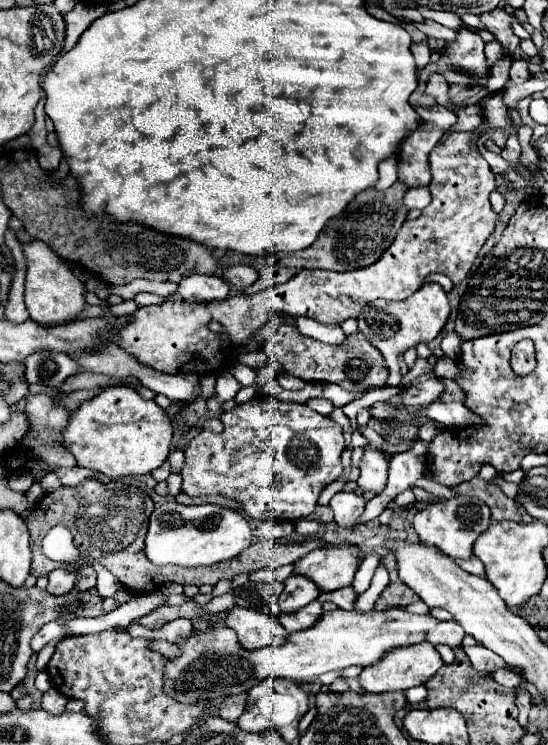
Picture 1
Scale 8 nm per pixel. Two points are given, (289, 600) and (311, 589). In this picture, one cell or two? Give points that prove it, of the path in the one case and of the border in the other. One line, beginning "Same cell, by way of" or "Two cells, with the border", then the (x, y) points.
Same cell, by way of (292, 604)

